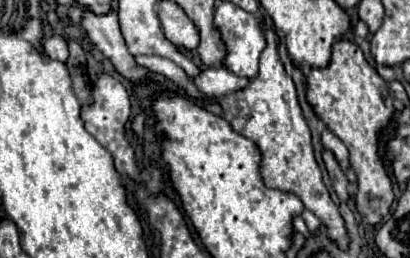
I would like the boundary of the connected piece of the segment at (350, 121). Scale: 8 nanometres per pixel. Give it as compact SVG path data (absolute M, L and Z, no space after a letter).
M338 40L332 48L330 66L310 70L308 74L308 102L314 106L314 112L324 120L324 124L346 144L350 152L350 164L358 178L356 210L366 224L376 226L390 212L394 202L392 180L380 158L378 146L380 128L386 126L394 114L386 82L366 62L362 50L354 42Z

